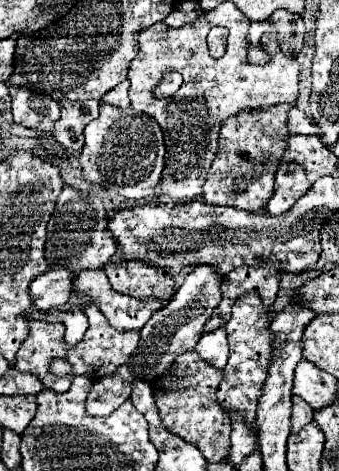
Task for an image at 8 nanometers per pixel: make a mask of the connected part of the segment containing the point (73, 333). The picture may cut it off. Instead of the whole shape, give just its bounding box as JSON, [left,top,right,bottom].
[27,307,87,345]

